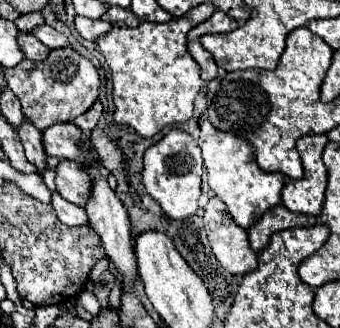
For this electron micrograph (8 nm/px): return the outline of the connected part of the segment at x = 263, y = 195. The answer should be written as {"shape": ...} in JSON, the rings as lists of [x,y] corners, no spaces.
{"shape":[[[207,119],[199,121],[199,127],[201,127],[201,137],[197,143],[203,151],[203,161],[211,191],[227,205],[227,211],[231,213],[233,221],[239,227],[243,229],[253,227],[253,223],[257,223],[257,219],[261,219],[265,211],[281,203],[281,189],[285,185],[285,175],[261,171],[255,161],[253,147],[245,143],[245,139],[217,131]]]}

